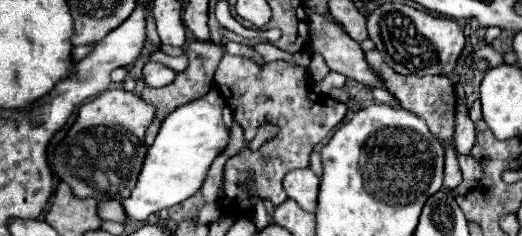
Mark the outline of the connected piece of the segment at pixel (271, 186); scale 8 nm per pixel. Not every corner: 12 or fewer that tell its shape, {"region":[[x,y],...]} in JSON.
{"region":[[226,54],[214,74],[250,142],[224,168],[224,216],[288,196],[282,180],[348,108],[312,96],[308,72]]}

